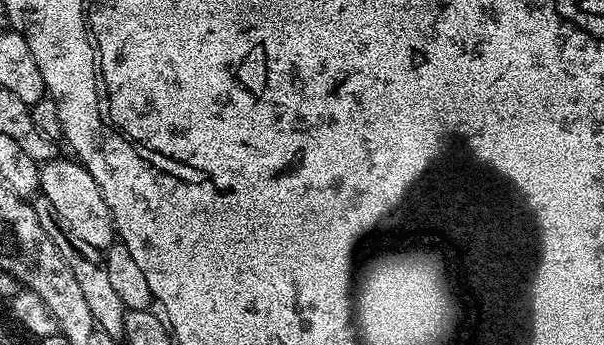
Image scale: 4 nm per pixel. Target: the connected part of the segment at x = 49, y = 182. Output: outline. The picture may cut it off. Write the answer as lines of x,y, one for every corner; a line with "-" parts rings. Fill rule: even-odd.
50,160
41,166
40,193
55,204
55,209
71,224
73,229
86,244
92,244
102,252
109,249
115,241
113,213
107,208
107,200
103,200
103,192
99,184
87,172
87,168
76,160

